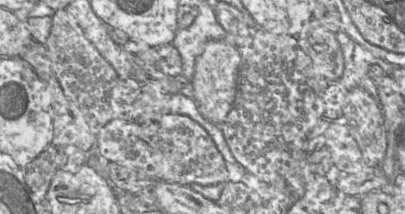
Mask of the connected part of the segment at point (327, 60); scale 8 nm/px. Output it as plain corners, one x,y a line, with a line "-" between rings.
312,18
296,37
317,72
329,82
339,80
344,72
343,52
335,34

